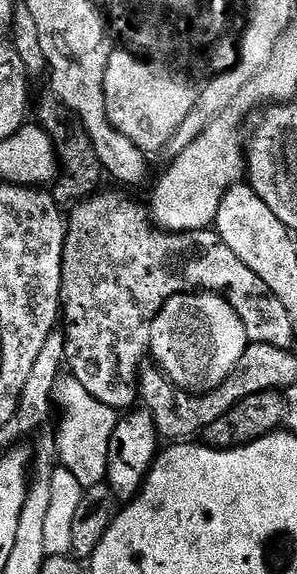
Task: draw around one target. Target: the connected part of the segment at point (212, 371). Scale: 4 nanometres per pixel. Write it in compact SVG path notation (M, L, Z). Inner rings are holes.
M192 292L173 296L161 308L151 325L149 354L154 365L182 390L206 394L231 375L248 345L245 324L222 294Z

